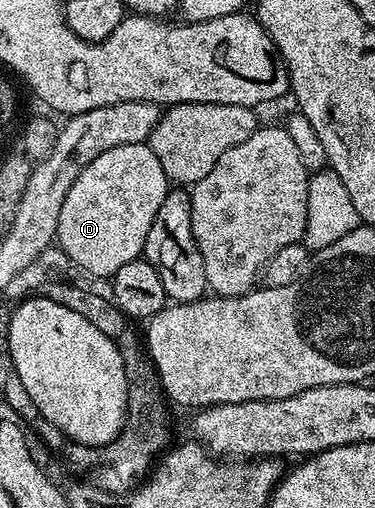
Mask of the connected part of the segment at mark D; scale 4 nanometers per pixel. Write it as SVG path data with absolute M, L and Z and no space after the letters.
M147 143L106 149L106 153L102 153L102 157L94 157L94 161L78 173L74 185L70 185L66 201L62 201L62 213L58 213L55 242L89 276L111 280L122 265L130 265L130 261L143 256L146 233L150 233L150 225L154 225L154 216L158 214L162 201L166 201L169 190L170 180Z

